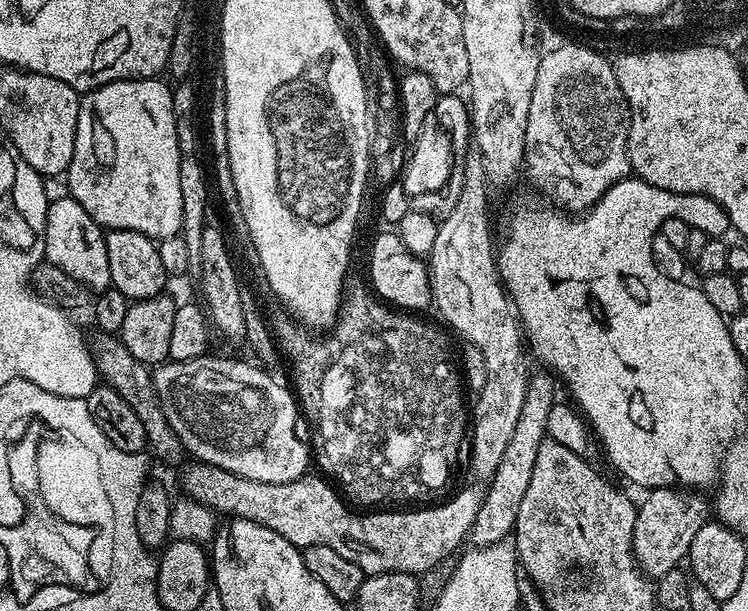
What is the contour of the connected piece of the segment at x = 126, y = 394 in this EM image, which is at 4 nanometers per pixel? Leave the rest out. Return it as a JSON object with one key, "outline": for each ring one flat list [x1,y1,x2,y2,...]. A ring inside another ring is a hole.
{"outline":[[119,338,100,339,104,340,94,344,94,359,99,379,107,387,118,390,118,394,122,394,122,398,126,398,126,402,130,402,130,410,134,410,134,414,138,414,138,419,142,421,142,430,146,430,147,447,150,452,152,448,153,452,151,455,153,457,156,455,164,464,181,463,180,465,183,465,186,453,178,434,174,434,174,430,162,410,160,399,156,396,156,387,152,381,153,369,147,364,138,362,138,358,134,358,134,354,130,354,130,350,126,350,126,346]]}

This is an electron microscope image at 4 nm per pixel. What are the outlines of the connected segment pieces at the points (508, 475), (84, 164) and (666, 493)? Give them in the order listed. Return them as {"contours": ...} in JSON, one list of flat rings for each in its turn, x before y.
{"contours":[[[533,371,528,377,526,402,522,402,522,414,518,414,518,426,514,426,514,435,502,454,502,462,498,462,498,470,491,480,487,481,484,500,478,506,478,514,474,518,474,526,470,540,477,548,485,548,494,542,502,542,513,535,518,518,518,510,522,507,522,494,526,494,526,486,530,486,530,474,534,474,534,458,538,458,538,446,542,446,547,437,546,418,550,418,552,405,557,403,556,384,558,380,551,371]],[[145,78,142,80,115,80,109,84,103,84,100,88,93,88,85,91,80,101,80,109,78,110,78,130,76,131,76,141,74,142,74,154,72,155,72,161,70,162,70,166,68,167,66,173,66,181,68,180,67,191,82,206,82,210,86,210,86,214,90,214,90,218,94,218,96,221,98,221,98,223,100,223,101,228,105,230,111,230,114,228,138,230,142,234,149,236,151,240,155,240,157,242,177,235,177,233,179,233,182,229,182,185,178,182,178,178,180,177,180,151,178,150,178,134,176,133,176,111,172,105,173,89,171,87,167,88,162,81,163,79,160,78]],[[653,488,645,493,646,498,637,505,634,522,632,553,641,572,653,581,662,574,681,567,687,557,694,535,708,522,710,504,696,492,675,488]]]}

